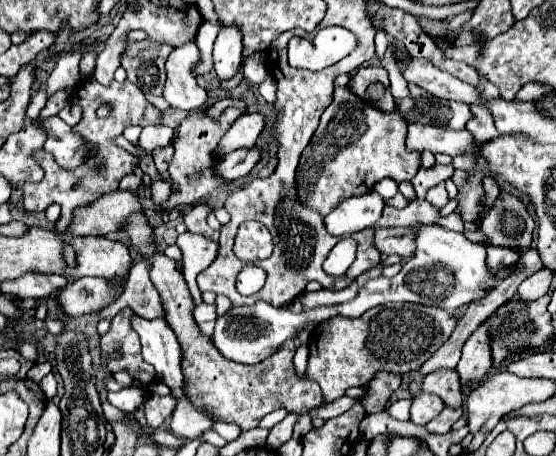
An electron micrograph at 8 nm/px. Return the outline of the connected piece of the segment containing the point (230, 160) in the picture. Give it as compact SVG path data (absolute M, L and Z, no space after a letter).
M236 150L226 154L224 158L220 158L214 166L214 176L222 178L224 182L234 182L244 178L254 164L260 160L260 150Z

